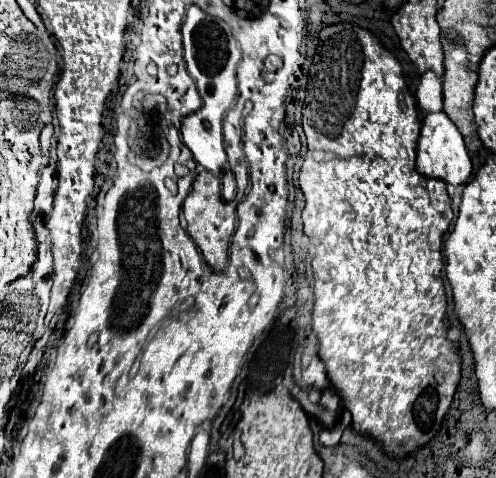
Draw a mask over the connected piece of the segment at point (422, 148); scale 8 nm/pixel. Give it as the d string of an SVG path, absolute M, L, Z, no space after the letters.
M445 112L427 114L423 120L423 128L417 140L417 170L425 176L443 178L447 184L465 184L473 172L473 164L463 142L463 134L455 126L455 122Z

